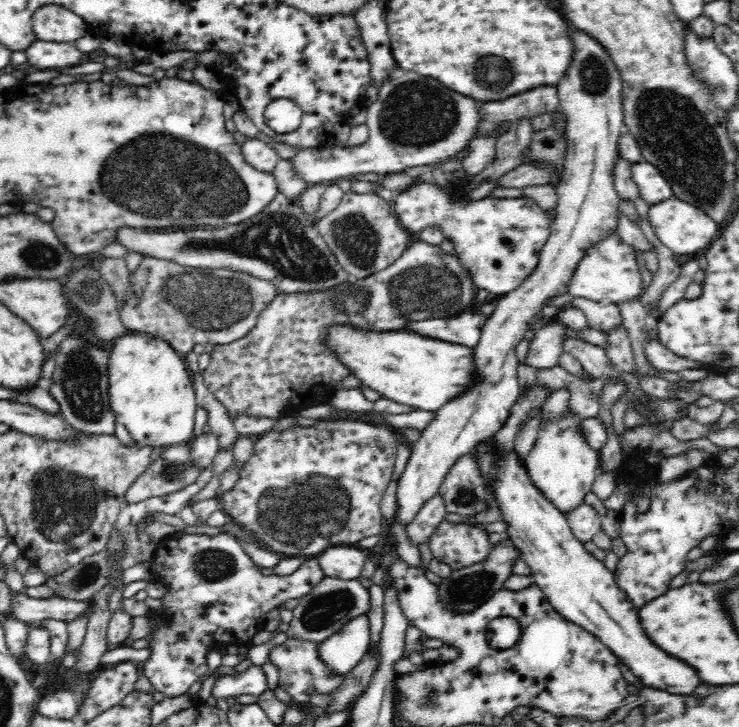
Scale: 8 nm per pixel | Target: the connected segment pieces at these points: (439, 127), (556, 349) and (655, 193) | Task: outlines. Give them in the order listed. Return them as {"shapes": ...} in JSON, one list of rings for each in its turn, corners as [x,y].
{"shapes":[[[[398,68],[392,80],[386,80],[380,85],[378,100],[366,107],[365,124],[370,130],[366,144],[330,148],[325,145],[319,148],[300,149],[290,158],[290,164],[298,173],[298,177],[309,185],[331,182],[339,178],[345,179],[359,174],[376,173],[388,176],[390,173],[400,173],[407,168],[440,164],[452,160],[457,152],[470,146],[478,132],[478,124],[480,124],[478,108],[482,106],[482,103],[482,101],[474,101],[470,97],[463,96],[455,90],[450,90],[434,78],[422,80],[422,76],[418,76],[416,72],[406,72]]],[[[552,318],[534,331],[535,336],[529,342],[529,351],[524,364],[534,370],[550,368],[558,365],[558,356],[564,353],[564,338],[566,338],[566,325],[558,318]]],[[[643,160],[632,163],[631,172],[632,179],[638,185],[639,195],[646,204],[658,204],[673,196],[670,183],[654,165]]]]}

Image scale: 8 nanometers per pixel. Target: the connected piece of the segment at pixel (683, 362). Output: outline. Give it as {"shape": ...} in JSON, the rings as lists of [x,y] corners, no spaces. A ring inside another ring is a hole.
{"shape":[[[656,338],[646,339],[643,347],[648,360],[659,370],[680,372],[680,370],[688,368],[688,370],[706,370],[708,372],[710,368],[710,366],[700,364],[685,356],[674,354]]]}

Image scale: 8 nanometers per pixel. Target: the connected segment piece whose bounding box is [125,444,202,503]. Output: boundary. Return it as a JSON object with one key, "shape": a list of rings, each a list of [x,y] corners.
{"shape":[[[171,445],[136,478],[125,492],[125,501],[137,503],[182,490],[197,481],[201,471],[190,457],[190,446]]]}

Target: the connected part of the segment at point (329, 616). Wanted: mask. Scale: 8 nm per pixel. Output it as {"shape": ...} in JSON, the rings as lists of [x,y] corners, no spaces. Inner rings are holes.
{"shape":[[[322,578],[318,586],[310,594],[302,597],[298,607],[294,608],[294,618],[290,622],[287,636],[289,639],[312,640],[320,644],[332,634],[339,632],[352,618],[368,614],[371,595],[372,592],[363,588],[357,579]]]}

